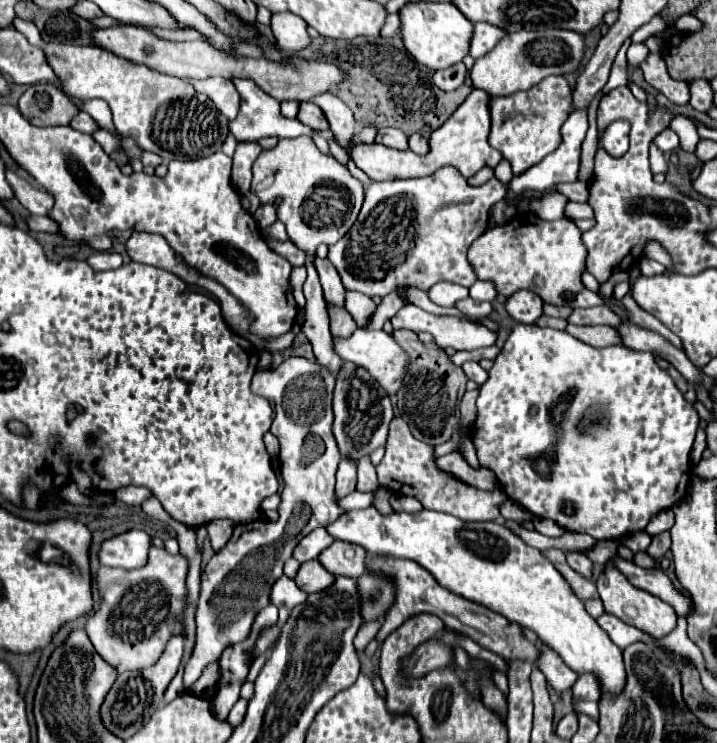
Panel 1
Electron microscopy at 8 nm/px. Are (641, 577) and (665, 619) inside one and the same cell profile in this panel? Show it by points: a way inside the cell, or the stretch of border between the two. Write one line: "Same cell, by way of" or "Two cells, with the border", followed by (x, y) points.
Two cells, with the border (616, 568), (627, 577), (627, 580), (633, 586), (649, 592), (653, 596), (657, 596), (657, 598), (667, 602), (667, 604), (671, 604), (678, 616)

